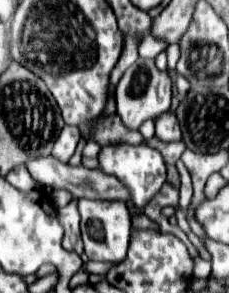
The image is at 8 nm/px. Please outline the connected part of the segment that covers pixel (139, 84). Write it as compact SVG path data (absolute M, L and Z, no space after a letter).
M139 57L117 83L117 115L129 129L139 129L139 125L147 119L157 117L157 113L165 113L171 107L171 89L173 77L169 71L159 71L155 67L155 59Z

